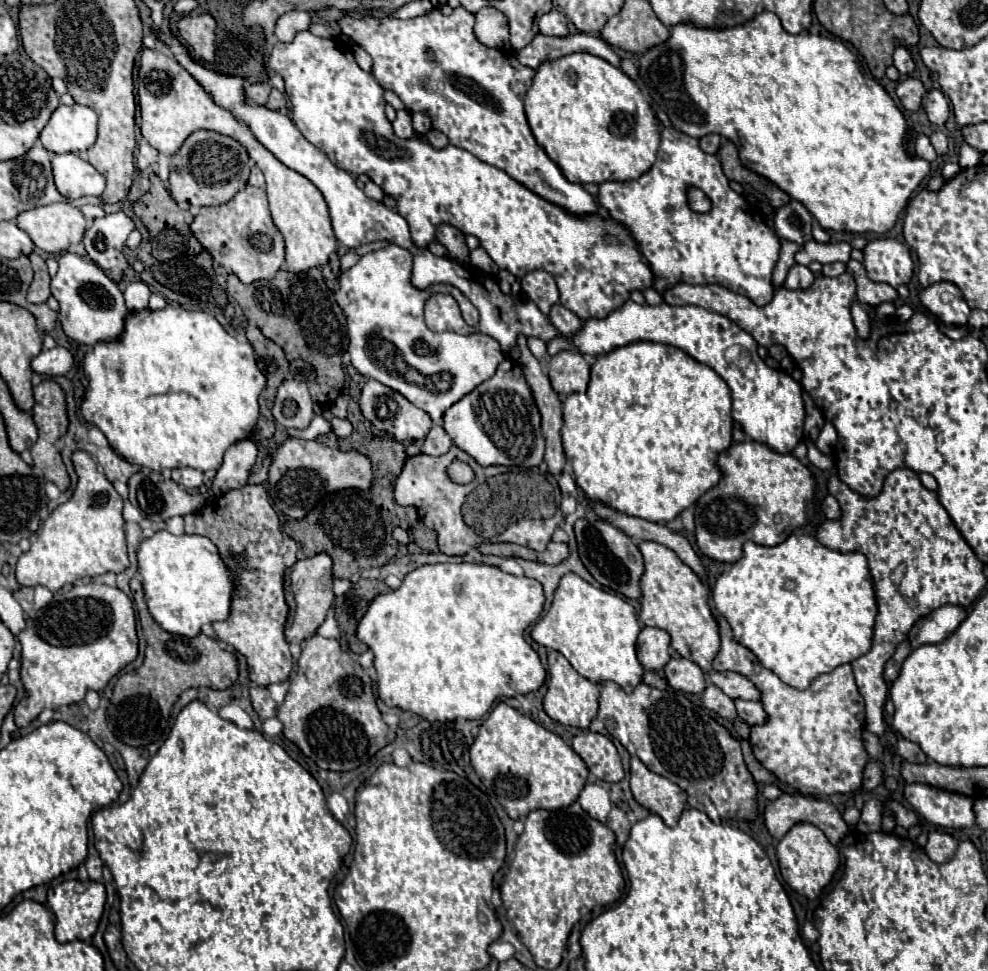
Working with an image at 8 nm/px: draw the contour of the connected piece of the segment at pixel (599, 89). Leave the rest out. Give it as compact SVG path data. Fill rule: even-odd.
M579 52L543 62L525 96L525 114L537 144L575 184L601 184L607 180L635 180L651 168L659 150L659 124L637 84L607 60Z

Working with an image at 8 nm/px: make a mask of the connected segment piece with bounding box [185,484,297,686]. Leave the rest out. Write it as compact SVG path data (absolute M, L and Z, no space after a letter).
M249 484L215 498L201 512L185 516L185 532L207 536L219 548L223 562L233 570L237 568L239 582L243 582L239 594L233 598L231 616L213 624L217 638L231 644L247 658L251 682L269 686L289 680L293 656L283 636L289 616L283 582L287 566L297 562L297 542L283 534L267 490L261 484Z

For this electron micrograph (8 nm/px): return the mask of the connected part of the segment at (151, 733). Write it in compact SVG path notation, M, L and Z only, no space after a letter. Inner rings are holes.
M139 576L131 578L131 592L133 592L133 600L137 604L143 634L147 638L145 662L135 672L123 674L117 680L117 684L113 688L111 704L109 704L109 716L115 726L115 736L119 740L123 740L125 744L131 744L131 746L147 746L147 744L159 740L167 732L171 708L183 690L201 688L201 686L225 690L237 680L239 672L237 672L235 654L221 650L217 640L205 636L205 634L199 634L195 638L183 638L183 636L165 632L151 618L151 614L147 610L143 584L141 584Z

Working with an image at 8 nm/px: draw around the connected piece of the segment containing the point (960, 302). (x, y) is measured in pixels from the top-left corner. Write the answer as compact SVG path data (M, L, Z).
M937 282L919 292L921 304L949 326L965 326L971 314L961 290L951 282Z

